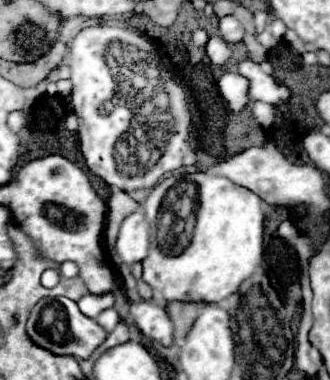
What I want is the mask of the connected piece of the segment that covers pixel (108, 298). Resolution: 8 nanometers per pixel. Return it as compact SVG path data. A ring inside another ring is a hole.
M110 291L110 293L102 293L102 295L92 295L92 293L88 293L88 295L84 295L84 297L78 301L78 305L80 305L80 311L82 311L84 315L88 315L88 317L98 317L104 309L108 309L108 307L114 305L114 293L112 293L112 291Z

